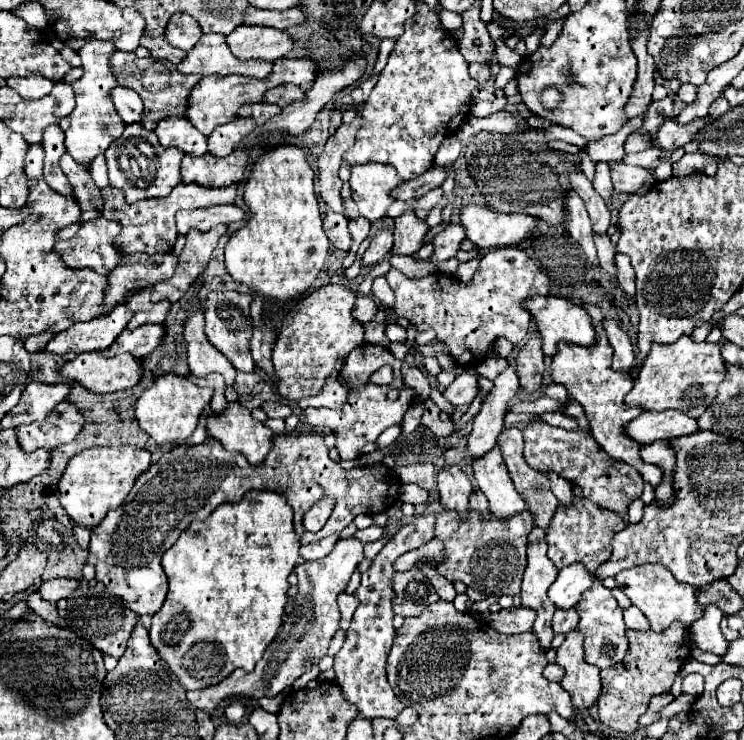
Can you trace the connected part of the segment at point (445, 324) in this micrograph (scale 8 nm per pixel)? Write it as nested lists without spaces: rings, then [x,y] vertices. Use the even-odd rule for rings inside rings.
[[[517,247],[487,251],[471,279],[471,285],[461,285],[455,277],[445,273],[413,281],[397,269],[389,269],[385,277],[395,293],[393,311],[397,317],[405,317],[419,331],[433,329],[437,339],[449,347],[459,365],[477,365],[483,361],[499,335],[507,337],[513,345],[519,345],[525,339],[531,321],[531,313],[527,313],[523,303],[531,295],[549,293],[547,275],[525,251]]]

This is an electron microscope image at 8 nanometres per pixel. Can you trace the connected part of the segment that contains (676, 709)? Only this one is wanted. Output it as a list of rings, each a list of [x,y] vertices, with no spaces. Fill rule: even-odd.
[[[681,693],[679,697],[675,697],[675,699],[673,699],[669,705],[665,705],[665,707],[659,711],[659,717],[661,717],[661,719],[669,719],[669,717],[673,717],[673,715],[681,713],[683,709],[689,709],[693,701],[695,701],[695,699],[693,699],[691,695]]]

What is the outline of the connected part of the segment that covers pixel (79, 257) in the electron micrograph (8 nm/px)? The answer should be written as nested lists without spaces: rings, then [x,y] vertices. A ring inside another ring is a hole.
[[[99,217],[83,223],[73,239],[57,243],[55,253],[71,269],[91,267],[101,275],[109,275],[123,257],[123,253],[115,247],[115,237],[119,233],[119,223]]]

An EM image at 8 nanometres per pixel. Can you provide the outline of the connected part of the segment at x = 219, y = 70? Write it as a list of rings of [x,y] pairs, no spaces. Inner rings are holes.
[[[207,33],[201,35],[199,43],[195,45],[193,51],[187,53],[187,57],[177,65],[179,73],[191,75],[249,75],[263,79],[271,71],[271,63],[261,61],[261,59],[249,59],[241,61],[237,59],[231,49],[227,47],[227,41],[219,33]]]

